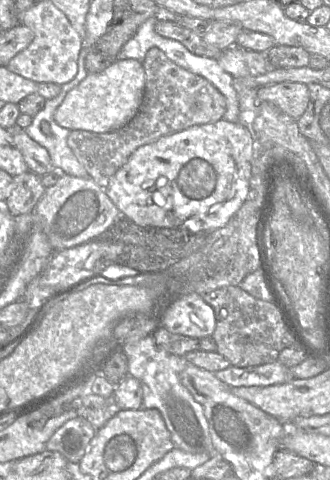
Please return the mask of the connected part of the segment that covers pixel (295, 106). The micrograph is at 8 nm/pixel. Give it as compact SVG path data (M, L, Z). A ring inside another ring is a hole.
M281 82L263 86L257 90L257 96L295 120L305 113L310 101L307 85L299 82Z

